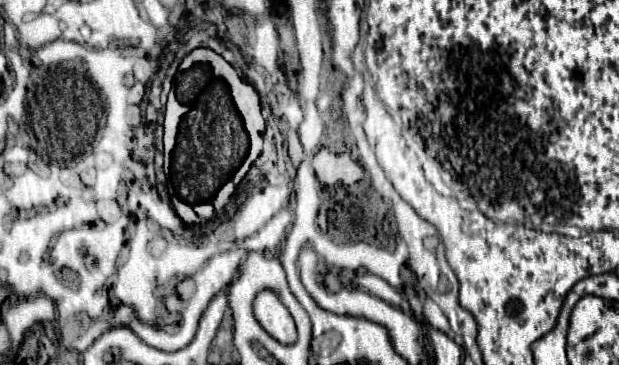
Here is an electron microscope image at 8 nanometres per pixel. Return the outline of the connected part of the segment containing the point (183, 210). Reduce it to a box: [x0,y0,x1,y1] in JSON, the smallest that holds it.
[174,197,198,223]

